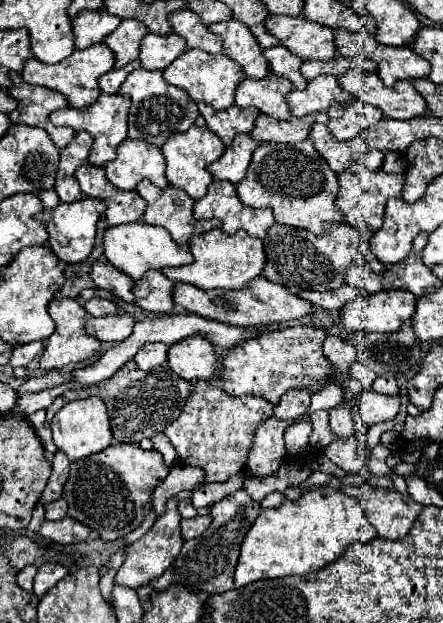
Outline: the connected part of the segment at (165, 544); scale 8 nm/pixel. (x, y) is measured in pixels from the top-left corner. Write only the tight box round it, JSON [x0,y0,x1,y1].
[116,498,184,588]

